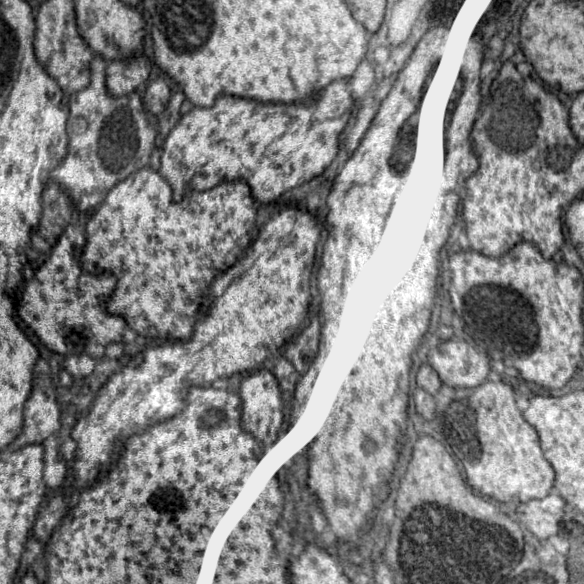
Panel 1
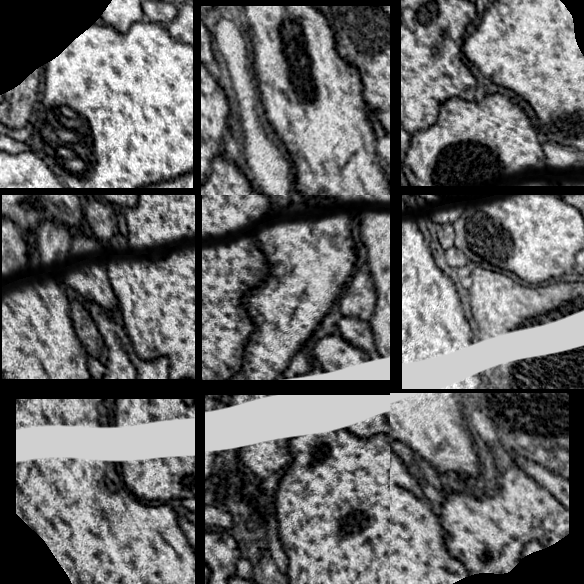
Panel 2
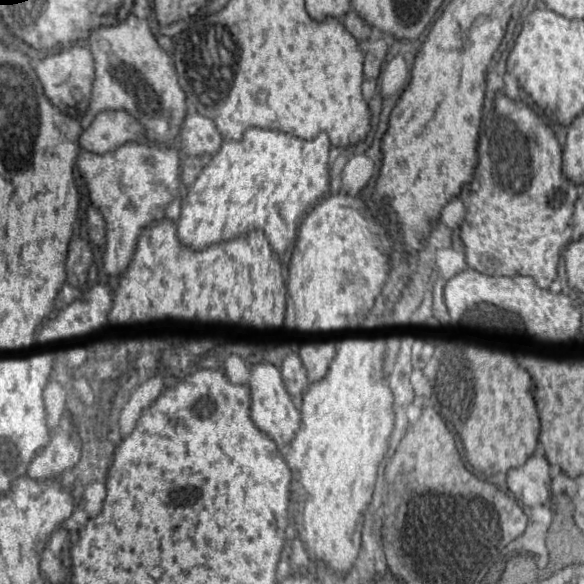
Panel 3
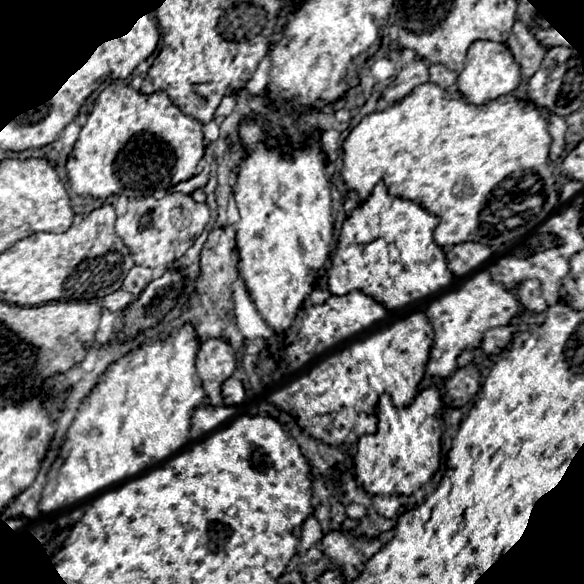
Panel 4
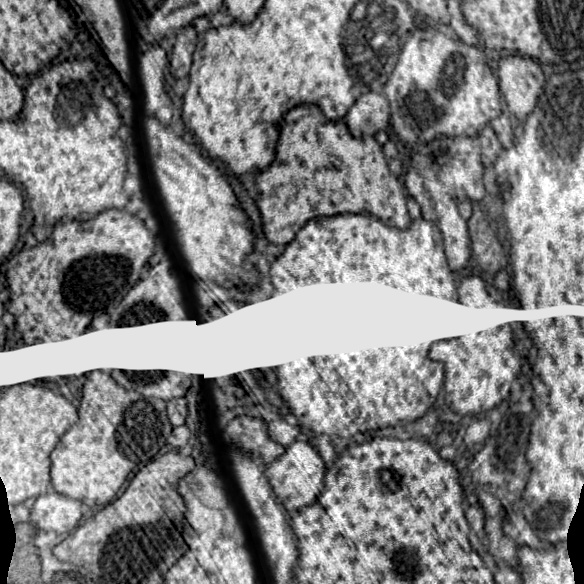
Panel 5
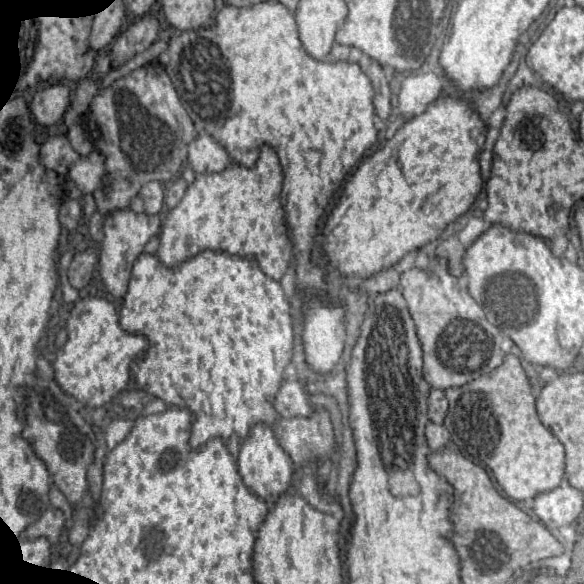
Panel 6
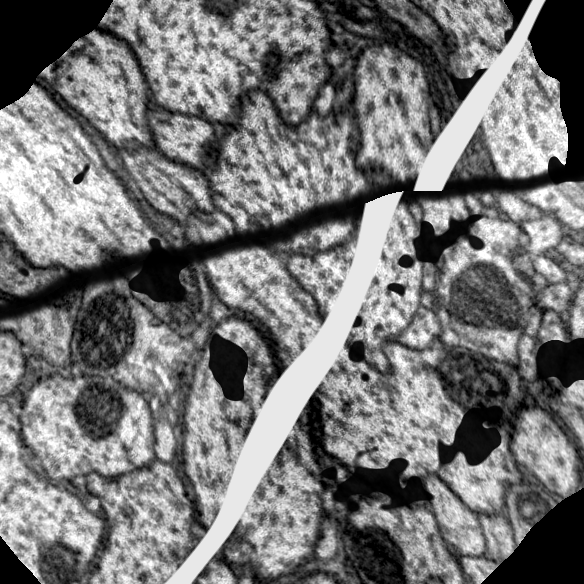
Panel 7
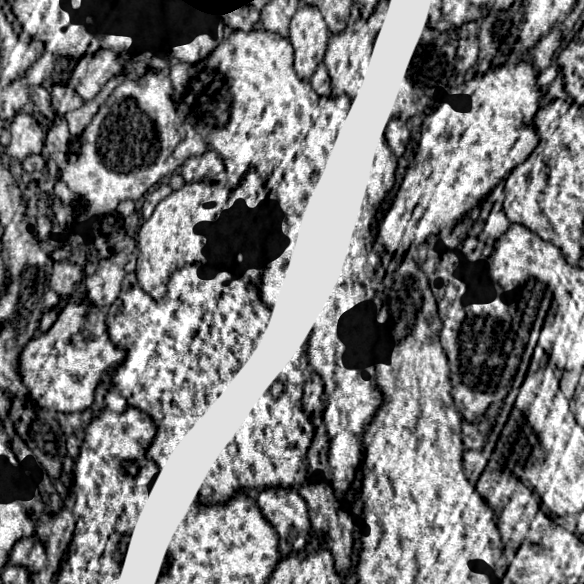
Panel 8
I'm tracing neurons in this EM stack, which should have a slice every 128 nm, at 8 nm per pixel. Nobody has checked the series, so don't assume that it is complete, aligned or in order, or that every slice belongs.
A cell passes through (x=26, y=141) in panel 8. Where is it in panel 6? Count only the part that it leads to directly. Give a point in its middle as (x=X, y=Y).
(x=49, y=105)

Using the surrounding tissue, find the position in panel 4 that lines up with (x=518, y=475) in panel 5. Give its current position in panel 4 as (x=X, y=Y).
(x=353, y=576)

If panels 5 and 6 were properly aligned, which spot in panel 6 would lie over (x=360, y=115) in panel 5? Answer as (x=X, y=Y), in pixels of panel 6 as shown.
(x=209, y=145)

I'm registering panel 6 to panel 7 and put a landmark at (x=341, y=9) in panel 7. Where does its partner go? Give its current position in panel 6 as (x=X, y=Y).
(x=82, y=459)

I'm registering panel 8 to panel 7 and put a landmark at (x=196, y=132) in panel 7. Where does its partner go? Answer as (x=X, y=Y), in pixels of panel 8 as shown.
(x=270, y=488)

